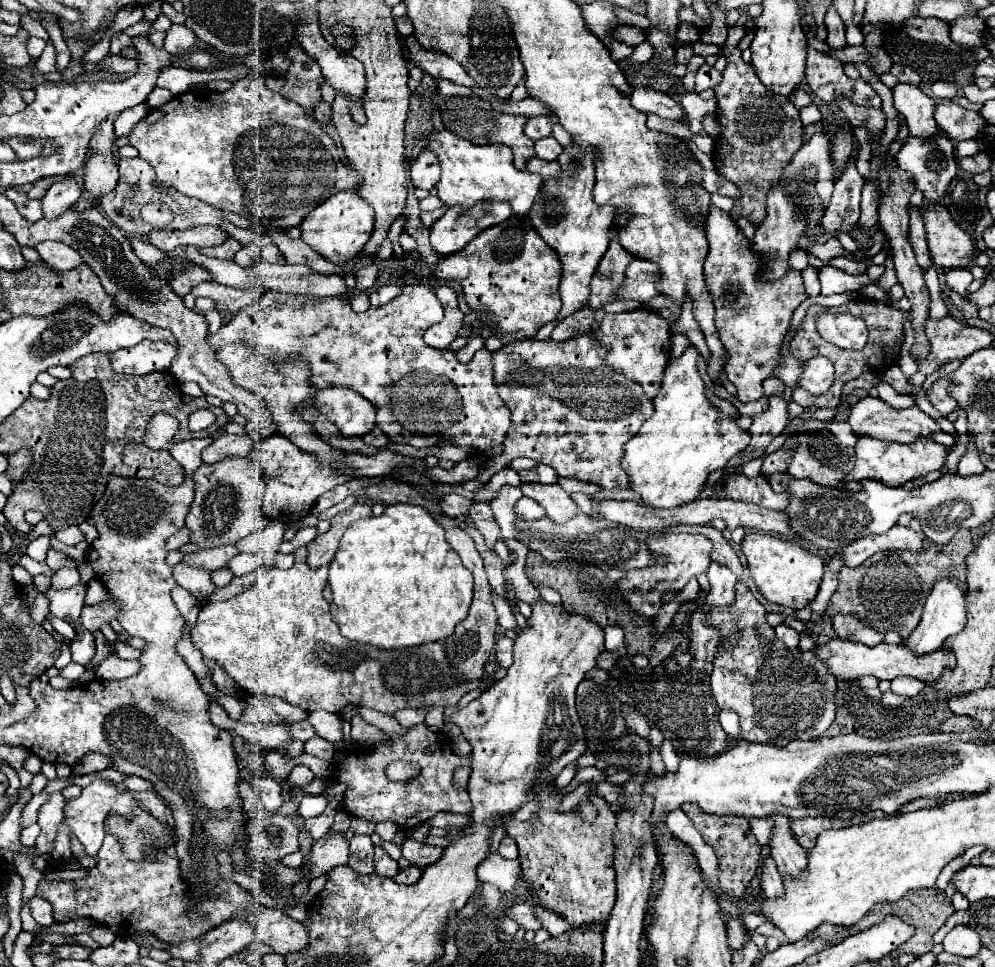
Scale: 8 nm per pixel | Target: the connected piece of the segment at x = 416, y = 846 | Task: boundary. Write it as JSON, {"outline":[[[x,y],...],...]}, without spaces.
{"outline":[[[405,839],[403,847],[401,847],[401,853],[413,865],[425,867],[425,865],[435,863],[443,855],[443,849],[441,847],[433,847],[433,845],[425,845],[425,843],[417,843],[413,839]]]}

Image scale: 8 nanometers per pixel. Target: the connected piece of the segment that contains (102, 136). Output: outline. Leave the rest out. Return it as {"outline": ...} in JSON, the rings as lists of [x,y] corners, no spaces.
{"outline":[[[107,117],[91,137],[91,153],[83,167],[83,193],[71,211],[85,211],[95,205],[95,201],[107,193],[111,193],[117,185],[117,161],[113,155],[113,121],[115,117]]]}

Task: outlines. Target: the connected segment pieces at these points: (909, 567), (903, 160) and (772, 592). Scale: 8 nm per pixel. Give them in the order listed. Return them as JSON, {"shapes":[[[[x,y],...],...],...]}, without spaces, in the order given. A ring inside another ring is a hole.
{"shapes":[[[[961,529],[947,545],[923,549],[919,553],[911,551],[891,551],[891,553],[877,553],[869,557],[859,569],[843,567],[839,573],[839,587],[829,601],[825,611],[827,617],[835,615],[853,615],[865,621],[873,629],[897,631],[901,637],[909,637],[915,625],[921,619],[921,611],[925,599],[929,597],[935,581],[943,577],[943,573],[955,571],[965,573],[965,559],[975,549],[973,537],[969,529]]],[[[937,135],[935,139],[919,139],[919,137],[907,137],[901,151],[897,153],[897,163],[901,169],[907,169],[913,173],[917,189],[923,193],[925,199],[939,203],[951,193],[951,181],[957,175],[957,163],[955,163],[955,145],[947,135]]],[[[749,531],[745,535],[741,549],[747,557],[751,577],[755,581],[759,593],[767,601],[789,607],[789,609],[803,609],[803,607],[807,607],[809,601],[815,599],[819,585],[821,585],[823,571],[825,571],[823,559],[801,549],[797,543],[783,541],[783,539],[777,539],[773,535],[755,533],[755,531]]]]}

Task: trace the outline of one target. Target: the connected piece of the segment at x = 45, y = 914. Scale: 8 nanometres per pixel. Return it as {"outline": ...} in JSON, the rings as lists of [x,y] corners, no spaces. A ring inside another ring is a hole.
{"outline":[[[33,897],[29,905],[31,905],[31,913],[33,913],[35,921],[41,927],[51,927],[51,905],[45,899],[39,899],[39,897]]]}

